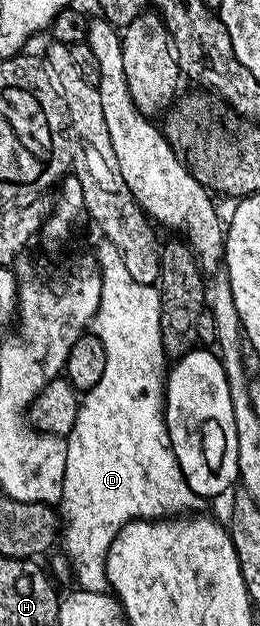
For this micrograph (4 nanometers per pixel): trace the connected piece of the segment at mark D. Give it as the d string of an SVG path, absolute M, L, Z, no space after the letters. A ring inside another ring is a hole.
M102 242L99 243L96 259L98 269L102 275L102 285L100 286L100 304L92 321L92 331L100 342L104 342L104 375L101 376L100 382L92 386L81 397L76 414L76 426L71 430L70 435L65 437L66 461L64 462L64 482L62 483L62 498L60 501L60 516L64 523L60 528L60 548L66 551L66 556L70 559L70 568L74 571L74 576L78 579L77 587L84 591L101 592L107 587L106 583L106 555L116 538L116 534L125 524L131 520L160 520L163 518L178 518L191 510L198 510L201 504L204 504L203 497L198 496L188 486L180 466L176 462L176 454L170 449L170 439L166 429L166 414L164 411L164 379L168 372L164 365L168 357L162 351L162 339L160 338L160 302L162 293L153 284L141 284L132 279L132 274L124 267L124 258L120 258L120 250L116 246Z

